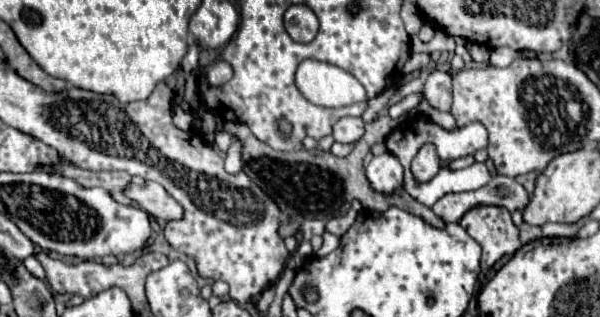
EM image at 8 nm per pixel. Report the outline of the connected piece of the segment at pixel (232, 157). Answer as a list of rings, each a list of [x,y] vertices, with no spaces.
[[[233,139],[229,151],[225,153],[225,169],[229,173],[237,173],[241,169],[241,151],[243,151],[243,141],[241,139]]]

